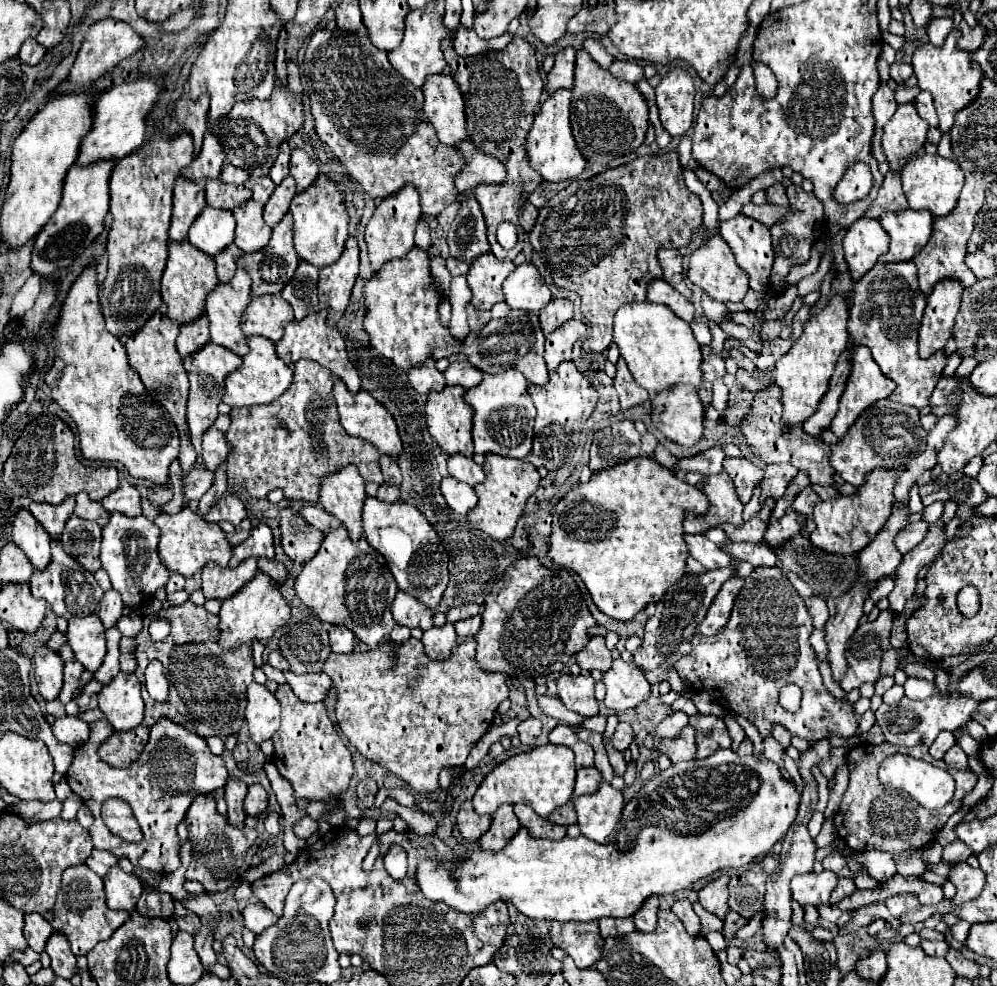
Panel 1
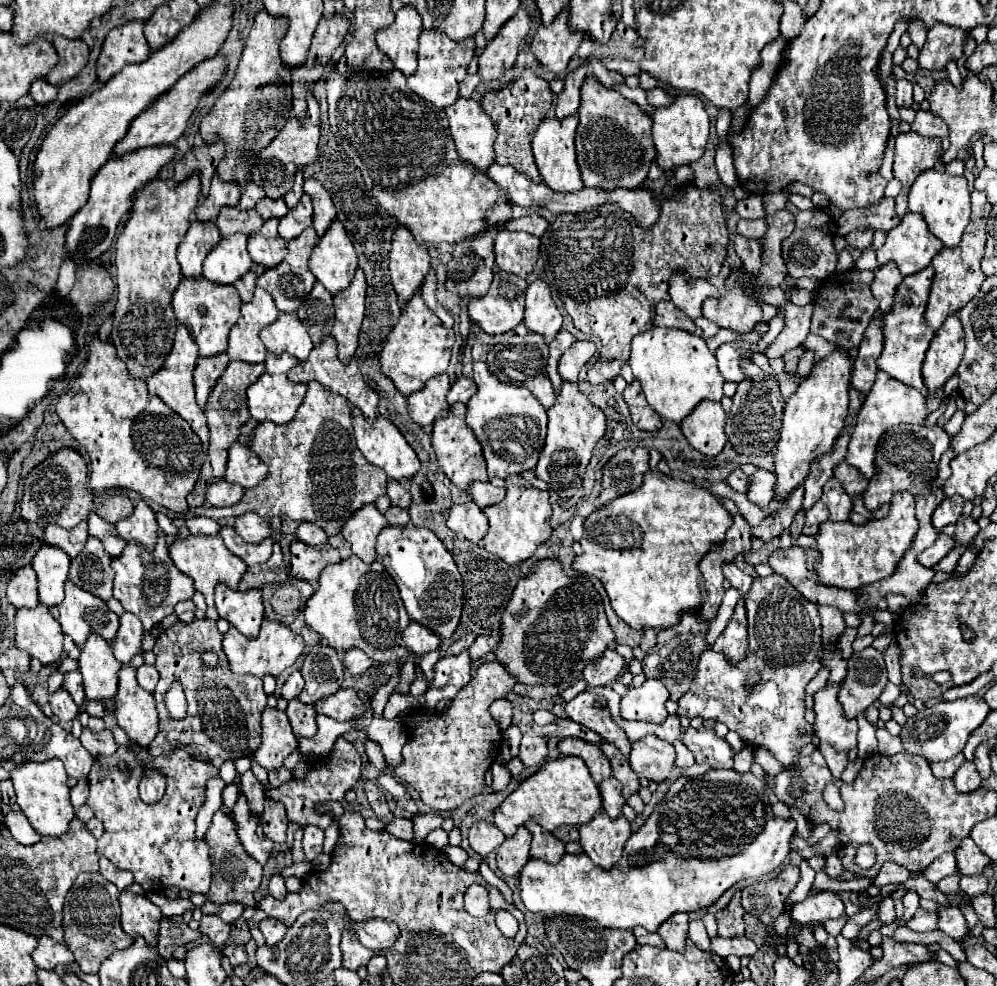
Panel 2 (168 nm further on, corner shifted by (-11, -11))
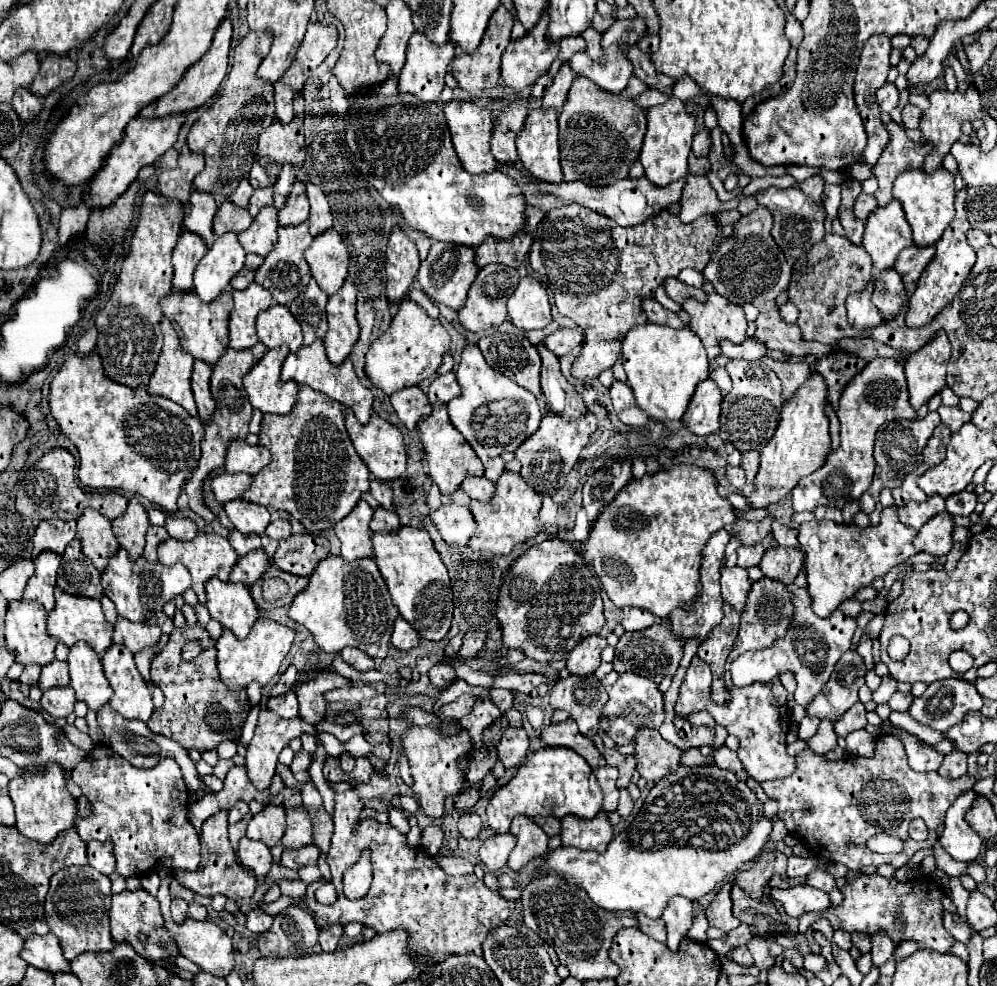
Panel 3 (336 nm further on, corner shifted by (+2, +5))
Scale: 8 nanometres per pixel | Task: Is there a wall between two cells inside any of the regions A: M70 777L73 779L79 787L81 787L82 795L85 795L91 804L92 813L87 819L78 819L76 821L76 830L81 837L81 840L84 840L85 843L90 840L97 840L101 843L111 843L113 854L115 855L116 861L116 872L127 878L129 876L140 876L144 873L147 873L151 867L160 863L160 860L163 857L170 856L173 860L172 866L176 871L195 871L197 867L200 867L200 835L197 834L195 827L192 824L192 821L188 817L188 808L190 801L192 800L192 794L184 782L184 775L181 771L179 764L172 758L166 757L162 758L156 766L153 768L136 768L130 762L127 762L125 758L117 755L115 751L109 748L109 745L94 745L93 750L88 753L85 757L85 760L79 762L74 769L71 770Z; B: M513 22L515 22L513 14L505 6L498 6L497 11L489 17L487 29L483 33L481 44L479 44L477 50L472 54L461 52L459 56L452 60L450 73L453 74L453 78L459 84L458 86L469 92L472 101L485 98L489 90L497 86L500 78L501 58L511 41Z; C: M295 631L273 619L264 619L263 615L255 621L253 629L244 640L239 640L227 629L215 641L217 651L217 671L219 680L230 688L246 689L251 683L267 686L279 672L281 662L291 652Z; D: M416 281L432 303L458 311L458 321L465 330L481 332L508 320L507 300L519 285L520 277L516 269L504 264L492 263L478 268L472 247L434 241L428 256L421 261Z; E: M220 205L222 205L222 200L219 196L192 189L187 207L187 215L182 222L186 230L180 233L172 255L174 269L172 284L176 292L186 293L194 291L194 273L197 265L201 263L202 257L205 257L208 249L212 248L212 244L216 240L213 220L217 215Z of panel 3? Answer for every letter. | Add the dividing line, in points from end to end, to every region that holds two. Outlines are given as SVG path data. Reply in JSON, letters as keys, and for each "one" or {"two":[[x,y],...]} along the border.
{"A":"one","B":"one","C":"one","D":{"two":[[480,268],[468,288],[464,305],[459,311]]},"E":{"two":[[186,230],[196,233],[203,240],[207,249]]}}

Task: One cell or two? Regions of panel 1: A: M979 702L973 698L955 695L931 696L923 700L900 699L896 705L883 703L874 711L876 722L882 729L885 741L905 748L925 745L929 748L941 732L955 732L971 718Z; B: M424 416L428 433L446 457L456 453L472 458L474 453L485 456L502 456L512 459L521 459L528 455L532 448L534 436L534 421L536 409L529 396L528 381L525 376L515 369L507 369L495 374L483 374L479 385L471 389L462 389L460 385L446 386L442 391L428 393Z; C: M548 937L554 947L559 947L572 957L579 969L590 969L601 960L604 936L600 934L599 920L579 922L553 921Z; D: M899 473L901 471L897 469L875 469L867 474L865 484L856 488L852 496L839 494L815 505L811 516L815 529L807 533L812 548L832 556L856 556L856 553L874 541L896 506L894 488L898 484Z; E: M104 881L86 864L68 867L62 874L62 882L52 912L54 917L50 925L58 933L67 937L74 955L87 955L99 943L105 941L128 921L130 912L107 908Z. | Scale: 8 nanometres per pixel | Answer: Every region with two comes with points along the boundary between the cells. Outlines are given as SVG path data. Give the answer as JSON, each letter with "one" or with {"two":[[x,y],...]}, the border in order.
{"A":"one","B":{"two":[[466,390],[462,394],[462,398],[472,409],[471,440],[474,452]]},"C":"one","D":"one","E":"one"}

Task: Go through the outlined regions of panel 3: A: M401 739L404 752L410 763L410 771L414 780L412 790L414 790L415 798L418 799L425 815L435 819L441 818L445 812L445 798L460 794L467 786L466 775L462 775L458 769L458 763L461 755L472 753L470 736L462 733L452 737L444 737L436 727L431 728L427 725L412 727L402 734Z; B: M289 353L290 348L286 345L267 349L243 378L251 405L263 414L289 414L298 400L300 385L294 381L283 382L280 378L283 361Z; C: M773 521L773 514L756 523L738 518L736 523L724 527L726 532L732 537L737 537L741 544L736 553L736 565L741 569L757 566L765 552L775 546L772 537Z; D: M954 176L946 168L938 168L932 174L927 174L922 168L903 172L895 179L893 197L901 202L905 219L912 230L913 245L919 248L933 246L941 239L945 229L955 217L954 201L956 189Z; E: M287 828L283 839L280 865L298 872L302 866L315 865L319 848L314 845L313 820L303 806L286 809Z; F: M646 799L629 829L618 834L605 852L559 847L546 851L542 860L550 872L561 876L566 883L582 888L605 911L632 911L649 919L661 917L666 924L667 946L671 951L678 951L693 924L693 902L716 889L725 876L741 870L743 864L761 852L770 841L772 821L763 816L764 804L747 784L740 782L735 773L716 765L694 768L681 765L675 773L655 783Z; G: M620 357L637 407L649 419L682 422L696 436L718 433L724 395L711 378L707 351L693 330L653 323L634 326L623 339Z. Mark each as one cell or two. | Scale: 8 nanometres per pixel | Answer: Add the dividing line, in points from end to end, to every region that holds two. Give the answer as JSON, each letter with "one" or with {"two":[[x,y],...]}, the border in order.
{"A":"one","B":"one","C":{"two":[[771,533],[759,543],[741,546]]},"D":"one","E":{"two":[[313,845],[310,844],[296,849],[284,849]]},"F":{"two":[[692,903],[685,897],[675,895],[667,903],[661,916]]},"G":{"two":[[710,378],[705,379],[696,387],[682,415],[681,421]]}}

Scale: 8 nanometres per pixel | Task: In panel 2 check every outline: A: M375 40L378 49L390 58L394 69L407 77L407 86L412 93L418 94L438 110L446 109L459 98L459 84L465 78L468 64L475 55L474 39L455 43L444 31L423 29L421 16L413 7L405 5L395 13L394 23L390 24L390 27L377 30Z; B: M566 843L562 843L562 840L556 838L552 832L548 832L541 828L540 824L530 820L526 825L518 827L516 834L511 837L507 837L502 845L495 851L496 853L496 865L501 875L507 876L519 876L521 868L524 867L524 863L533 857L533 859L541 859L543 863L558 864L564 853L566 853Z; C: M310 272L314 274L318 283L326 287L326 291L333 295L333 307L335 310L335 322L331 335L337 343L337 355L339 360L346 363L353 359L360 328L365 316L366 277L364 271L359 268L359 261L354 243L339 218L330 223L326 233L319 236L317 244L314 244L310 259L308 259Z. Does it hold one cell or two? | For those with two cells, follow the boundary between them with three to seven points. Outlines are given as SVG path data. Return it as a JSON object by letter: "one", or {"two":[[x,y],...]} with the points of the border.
{"A":{"two":[[422,28],[417,37],[416,68],[407,77]]},"B":{"two":[[525,825],[531,836],[530,857]]},"C":{"two":[[358,266],[348,286],[333,295]]}}

